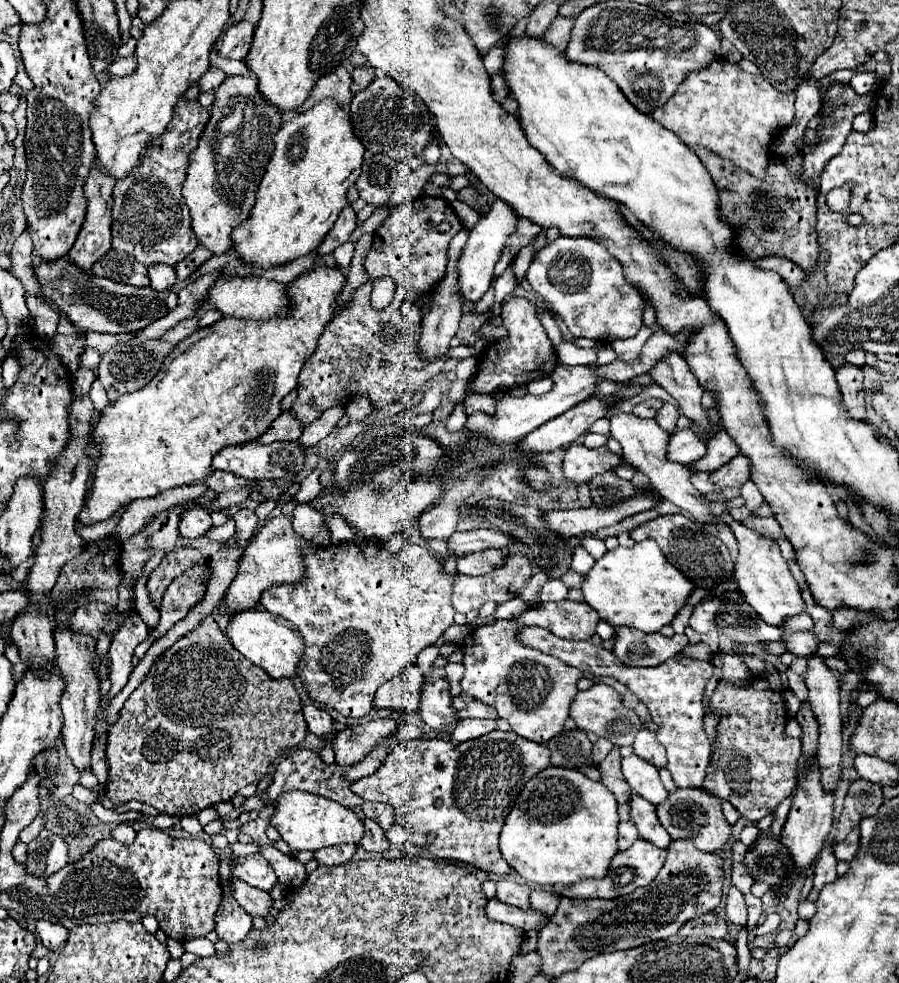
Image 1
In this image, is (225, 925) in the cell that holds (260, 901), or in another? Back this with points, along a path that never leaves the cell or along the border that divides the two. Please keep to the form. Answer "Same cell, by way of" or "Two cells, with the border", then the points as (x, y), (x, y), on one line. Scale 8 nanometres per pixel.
Two cells, with the border (230, 880), (233, 886), (233, 897), (236, 899), (236, 902), (252, 917)

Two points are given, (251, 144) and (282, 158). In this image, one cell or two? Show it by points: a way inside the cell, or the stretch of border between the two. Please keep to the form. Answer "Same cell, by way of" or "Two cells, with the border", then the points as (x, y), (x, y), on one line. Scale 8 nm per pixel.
Two cells, with the border (253, 205), (256, 203), (257, 189), (266, 173), (268, 162), (270, 162), (270, 158), (274, 153), (274, 136), (282, 127), (285, 119)

